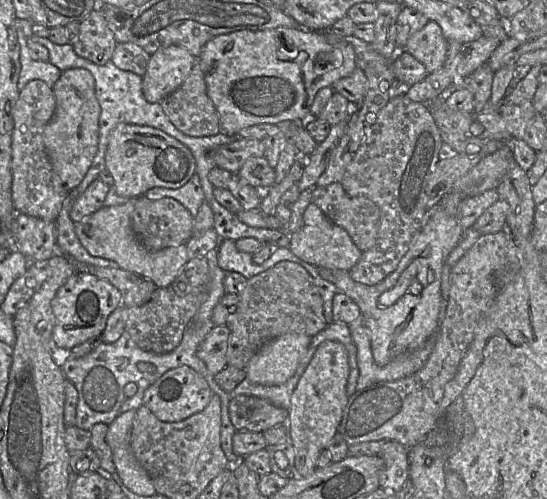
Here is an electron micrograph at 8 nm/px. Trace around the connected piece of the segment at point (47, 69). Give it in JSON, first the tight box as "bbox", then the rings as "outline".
{"bbox":[16,25,62,91],"outline":[[[16,25],[16,33],[20,46],[19,61],[21,64],[17,83],[19,91],[31,80],[42,80],[52,88],[61,76],[62,71],[48,61],[36,61],[32,59],[27,46],[28,38],[24,35],[20,26]]]}

